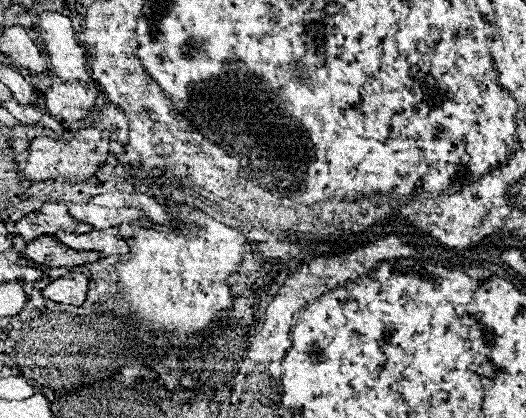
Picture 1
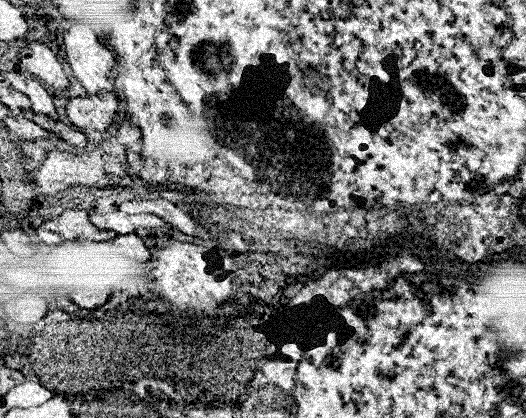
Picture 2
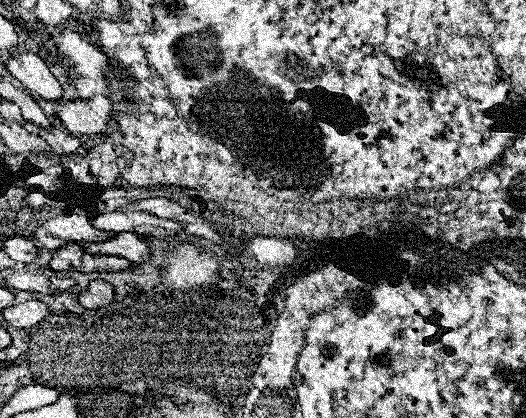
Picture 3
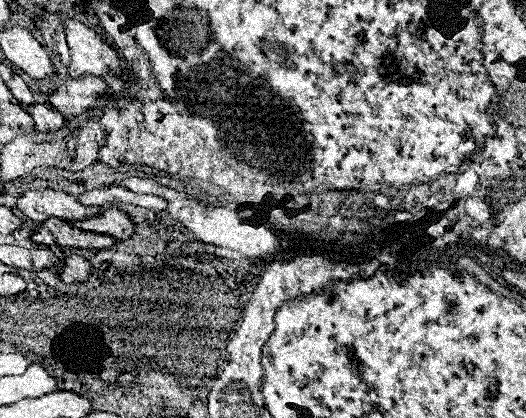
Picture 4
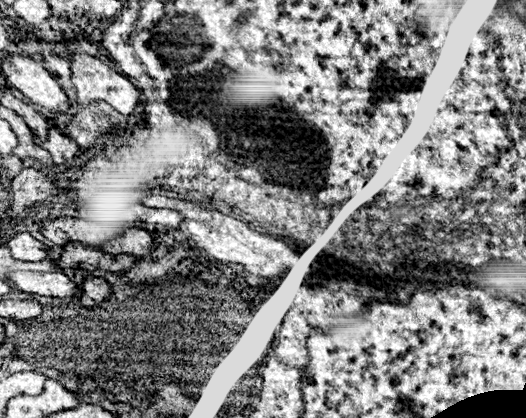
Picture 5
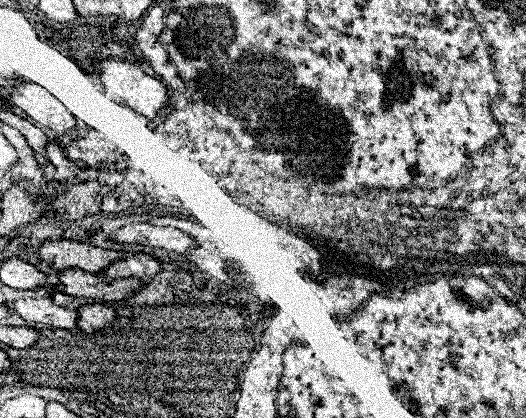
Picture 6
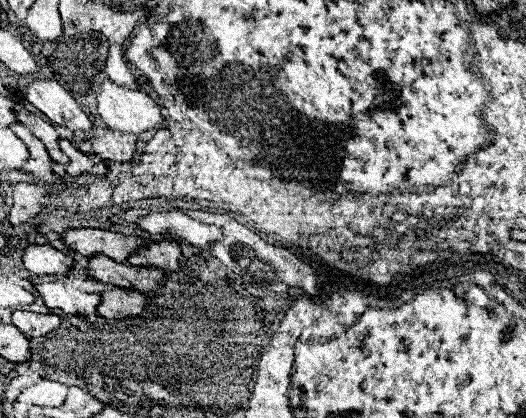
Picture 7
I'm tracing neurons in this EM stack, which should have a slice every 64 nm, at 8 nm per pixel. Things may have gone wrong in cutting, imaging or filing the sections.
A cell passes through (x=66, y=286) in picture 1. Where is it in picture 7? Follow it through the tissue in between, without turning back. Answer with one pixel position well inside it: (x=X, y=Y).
(x=120, y=304)

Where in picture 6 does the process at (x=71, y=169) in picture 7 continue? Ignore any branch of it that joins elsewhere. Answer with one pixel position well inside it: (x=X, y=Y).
(x=57, y=167)

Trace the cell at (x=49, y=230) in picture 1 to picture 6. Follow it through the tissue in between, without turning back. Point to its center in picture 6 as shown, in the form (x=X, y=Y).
(x=58, y=255)

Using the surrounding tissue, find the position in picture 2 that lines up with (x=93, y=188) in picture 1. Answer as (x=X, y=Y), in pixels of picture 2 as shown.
(x=109, y=193)

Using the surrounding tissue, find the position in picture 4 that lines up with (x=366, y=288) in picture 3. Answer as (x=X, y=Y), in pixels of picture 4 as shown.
(x=336, y=278)

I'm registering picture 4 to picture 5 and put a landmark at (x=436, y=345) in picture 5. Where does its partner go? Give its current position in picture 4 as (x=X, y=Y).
(x=401, y=327)

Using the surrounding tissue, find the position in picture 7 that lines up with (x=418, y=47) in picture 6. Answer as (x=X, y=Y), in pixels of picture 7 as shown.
(x=408, y=58)

